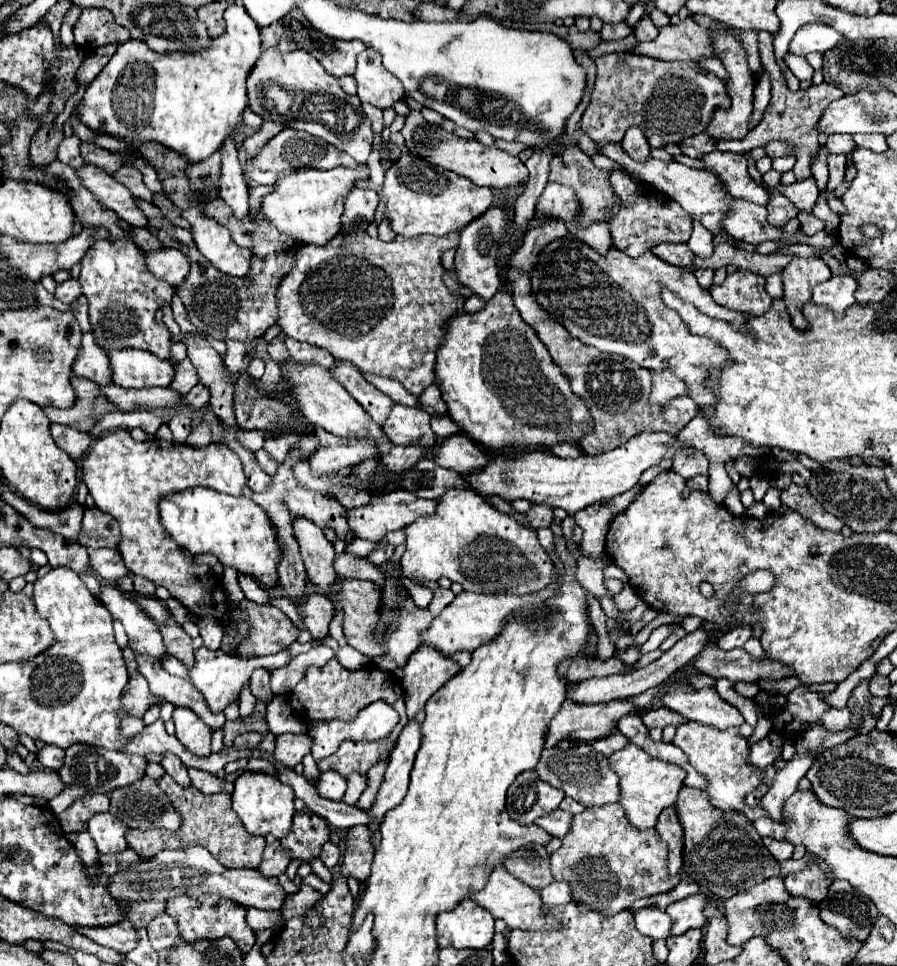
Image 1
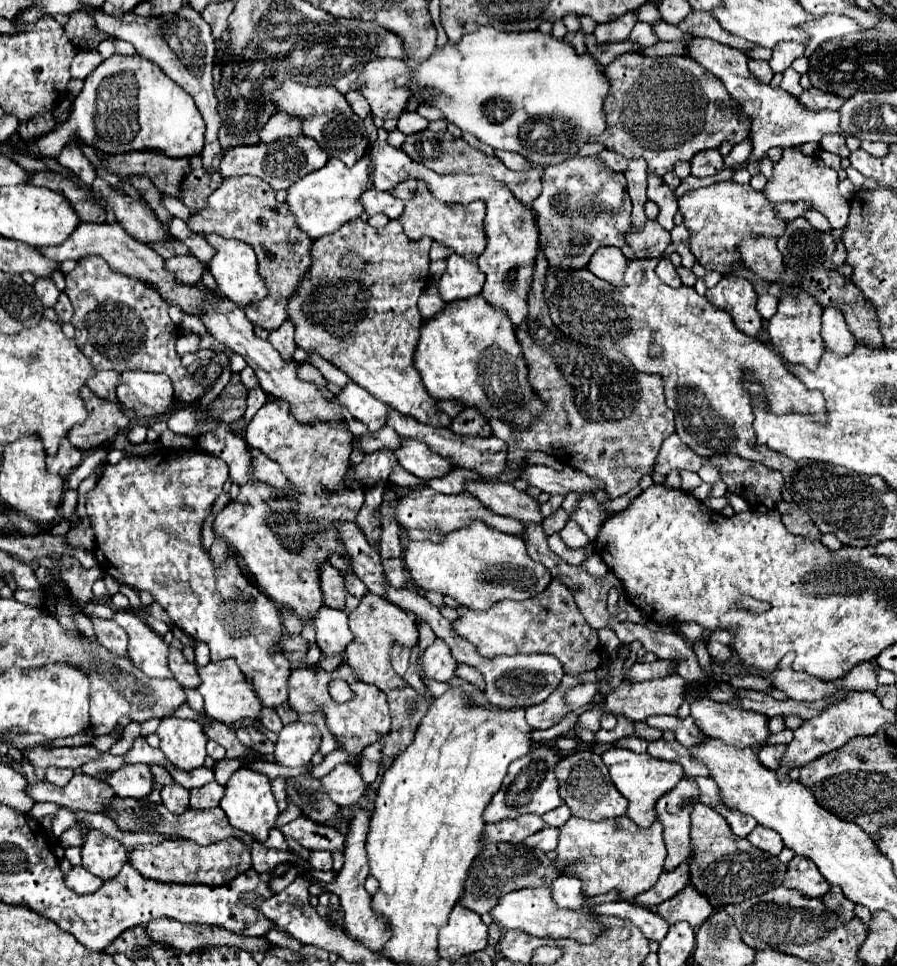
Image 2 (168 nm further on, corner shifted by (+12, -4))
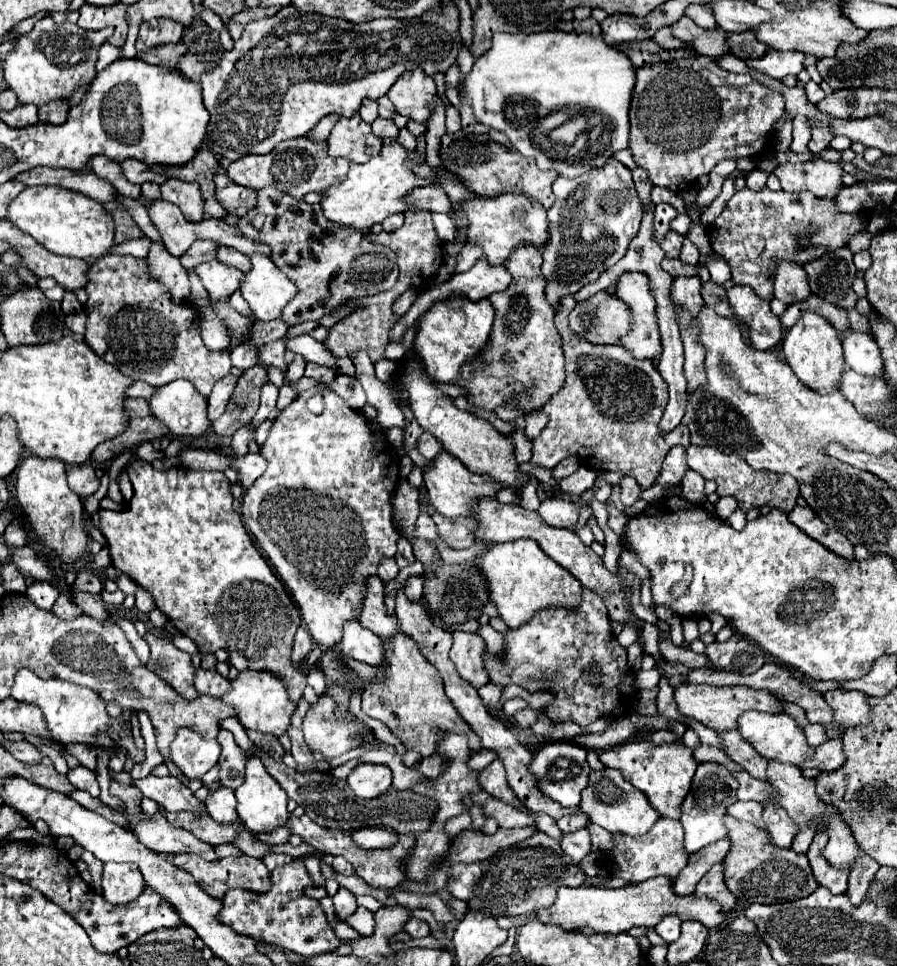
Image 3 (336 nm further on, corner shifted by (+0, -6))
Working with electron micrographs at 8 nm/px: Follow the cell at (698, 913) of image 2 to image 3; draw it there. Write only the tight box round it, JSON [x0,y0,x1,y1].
[693,863,735,913]

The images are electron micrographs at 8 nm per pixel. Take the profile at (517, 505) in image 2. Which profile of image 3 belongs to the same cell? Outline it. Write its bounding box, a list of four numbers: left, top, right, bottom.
[537,499,579,527]

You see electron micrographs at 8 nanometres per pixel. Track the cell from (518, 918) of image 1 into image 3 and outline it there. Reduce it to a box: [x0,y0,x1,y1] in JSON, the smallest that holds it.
[533,877,725,935]

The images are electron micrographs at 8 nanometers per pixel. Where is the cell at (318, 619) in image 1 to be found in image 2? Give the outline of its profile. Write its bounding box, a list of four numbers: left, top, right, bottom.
[313,607,355,655]

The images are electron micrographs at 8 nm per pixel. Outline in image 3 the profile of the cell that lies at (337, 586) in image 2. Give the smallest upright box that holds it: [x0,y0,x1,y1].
[357,577,397,641]

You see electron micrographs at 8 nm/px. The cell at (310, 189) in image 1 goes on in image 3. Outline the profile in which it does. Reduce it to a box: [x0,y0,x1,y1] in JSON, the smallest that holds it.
[321,139,429,231]

